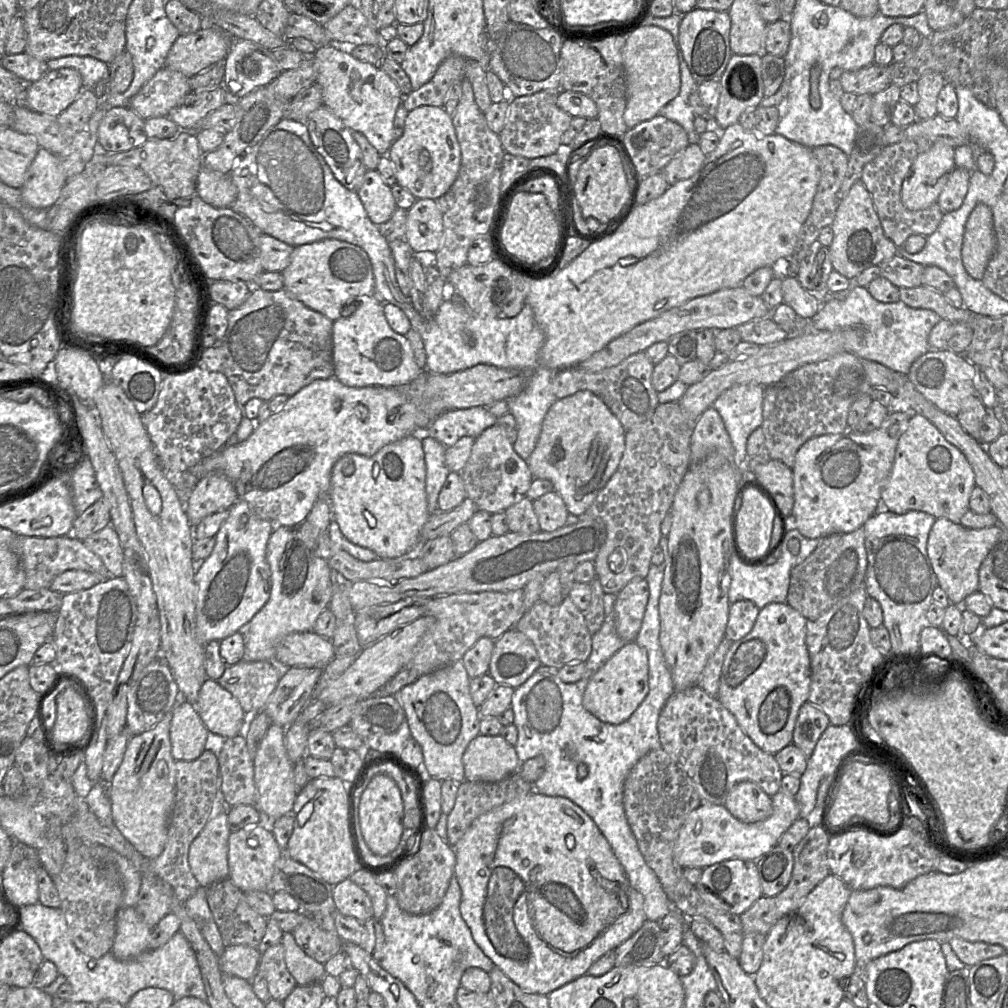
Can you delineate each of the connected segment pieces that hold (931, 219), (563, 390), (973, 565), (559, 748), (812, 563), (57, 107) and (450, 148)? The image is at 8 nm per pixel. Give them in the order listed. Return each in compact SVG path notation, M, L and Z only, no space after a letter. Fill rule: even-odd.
M908 139L887 145L878 156L864 166L862 172L861 181L873 199L884 234L898 248L902 248L911 235L918 234L927 237L934 233L945 214L937 202L926 209L910 211L901 201L903 181L918 154L915 140Z
M640 351L600 372L589 372L575 366L564 368L554 371L552 392L561 399L581 390L591 391L602 399L627 431L649 419L659 405L658 392L651 381L654 366L646 352Z
M945 518L935 520L928 536L927 553L938 580L951 604L961 606L965 598L979 590L979 569L1003 531L999 524L969 529Z
M661 536L659 546L664 553L664 562L659 566L651 564L645 578L650 593L642 625L635 639L636 644L648 654L649 692L630 718L618 725L608 724L583 706L583 695L591 676L627 643L616 631L614 604L617 594L611 593L603 596L605 619L600 630L592 635L592 651L585 663L585 675L575 683L565 683L559 677L559 669L542 664L522 685L515 688L511 701L513 724L518 730L515 750L520 764L538 755L546 761L544 773L534 783L534 791L546 796L568 798L592 818L609 842L630 885L643 895L647 919L657 922L674 906L639 850L625 814L623 789L626 777L638 760L650 751L661 748L658 719L664 705L676 691L659 639L659 599L668 553L667 536ZM568 748L575 748L574 757L566 755Z
M863 527L846 534L833 534L826 536L824 538L815 538L821 539L817 548L800 564L794 566L790 573L790 584L787 595L787 604L789 604L792 608L800 612L807 620L816 620L823 613L828 611L832 606L836 603L849 596L855 589L857 589L861 584L864 584L866 571L867 571L867 553L865 548L865 534Z
M72 68L47 71L39 80L25 84L23 105L57 118L85 89L81 74Z
M431 105L409 111L403 134L392 143L388 157L395 164L396 183L417 199L441 197L454 184L461 166L461 149L452 116L443 107Z

